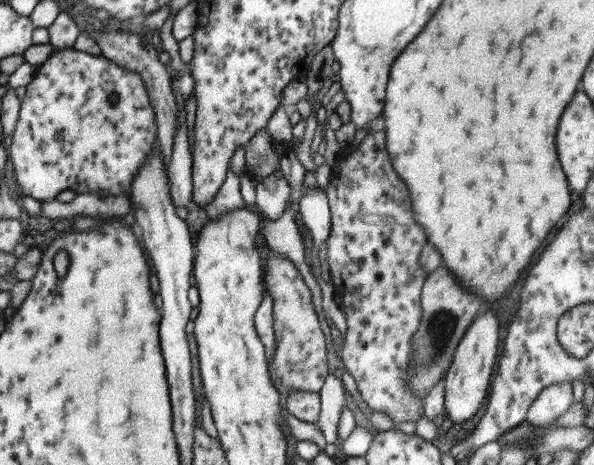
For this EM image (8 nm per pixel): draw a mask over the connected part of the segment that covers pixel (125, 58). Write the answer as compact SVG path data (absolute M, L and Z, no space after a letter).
M96 30L92 33L94 36L91 37L95 40L97 46L99 46L101 50L100 54L103 57L125 70L136 72L143 81L154 112L157 148L163 157L164 169L167 172L166 168L170 161L171 145L174 130L176 129L176 114L178 113L170 89L169 71L158 60L157 52L153 49L153 46L141 39L139 32L135 36L133 34L115 34L115 32L111 32L111 34L97 34Z

